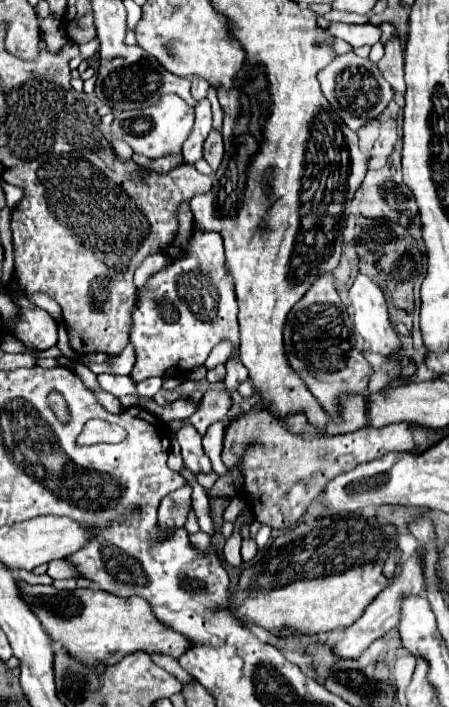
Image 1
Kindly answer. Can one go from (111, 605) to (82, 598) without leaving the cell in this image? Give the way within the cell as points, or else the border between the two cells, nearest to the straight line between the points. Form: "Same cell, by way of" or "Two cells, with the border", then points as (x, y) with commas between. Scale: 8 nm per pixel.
Same cell, by way of (99, 611)

